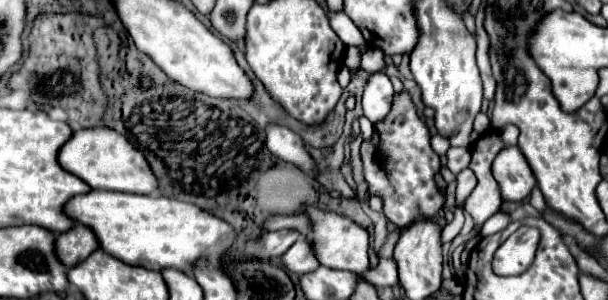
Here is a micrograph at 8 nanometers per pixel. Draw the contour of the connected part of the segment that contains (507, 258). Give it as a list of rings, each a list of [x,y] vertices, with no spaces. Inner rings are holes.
[[[521,227],[494,254],[494,272],[498,276],[522,274],[536,256],[540,233],[536,228]]]

